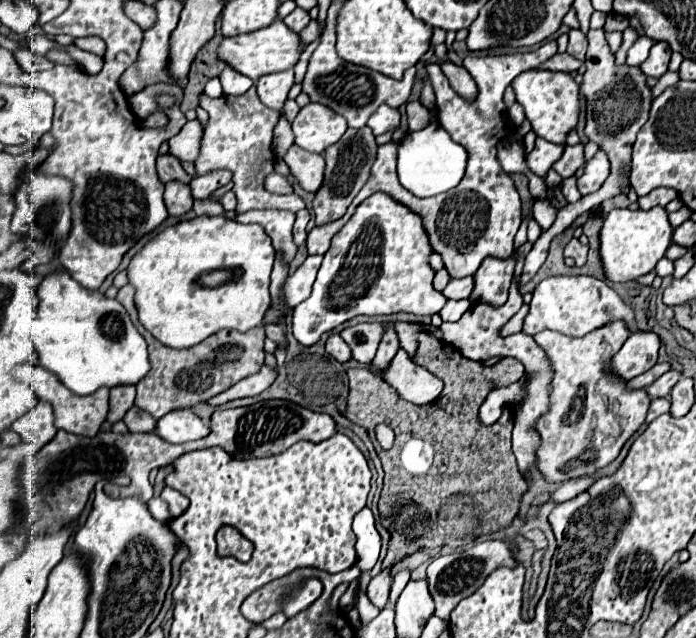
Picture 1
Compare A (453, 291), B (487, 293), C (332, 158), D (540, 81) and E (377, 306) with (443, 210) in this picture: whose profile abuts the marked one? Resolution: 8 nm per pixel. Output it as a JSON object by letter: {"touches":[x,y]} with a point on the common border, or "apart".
{"A":{"touches":[462,277]},"B":{"touches":[491,256]},"C":{"touches":[356,194]},"D":{"touches":[523,71]},"E":{"touches":[393,200]}}

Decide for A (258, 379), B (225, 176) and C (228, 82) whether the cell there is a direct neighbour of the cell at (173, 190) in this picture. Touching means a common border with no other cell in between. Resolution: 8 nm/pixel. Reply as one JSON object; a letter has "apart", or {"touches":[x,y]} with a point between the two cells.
{"A":"apart","B":{"touches":[191,191]},"C":"apart"}

